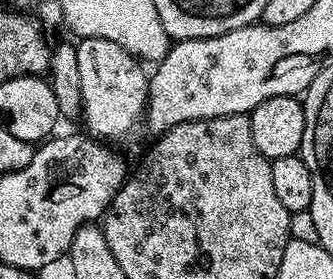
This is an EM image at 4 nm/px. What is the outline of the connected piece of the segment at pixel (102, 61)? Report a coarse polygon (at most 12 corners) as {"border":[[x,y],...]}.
{"border":[[111,39],[76,42],[88,136],[142,124],[149,77]]}

